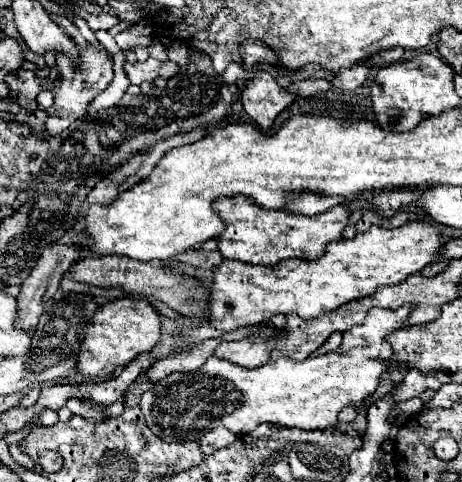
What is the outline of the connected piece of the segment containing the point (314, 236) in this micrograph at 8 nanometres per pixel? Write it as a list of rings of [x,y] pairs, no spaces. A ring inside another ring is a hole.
[[[244,195],[216,199],[214,211],[220,213],[226,223],[224,233],[218,237],[218,251],[224,255],[224,259],[234,259],[252,265],[276,265],[282,259],[294,257],[316,259],[324,253],[328,243],[342,239],[342,231],[346,229],[350,217],[350,207],[344,203],[320,215],[306,217],[296,213],[288,215],[288,211],[284,209],[260,207]]]

